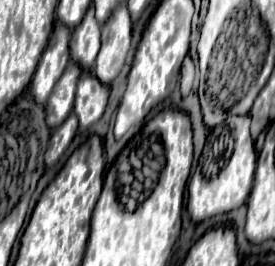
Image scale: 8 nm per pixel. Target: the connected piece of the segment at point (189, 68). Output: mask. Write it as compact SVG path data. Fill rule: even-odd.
M187 56L183 62L183 68L181 68L181 94L183 94L183 98L189 96L191 86L193 86L193 78L195 78L195 64L193 64L191 56Z

